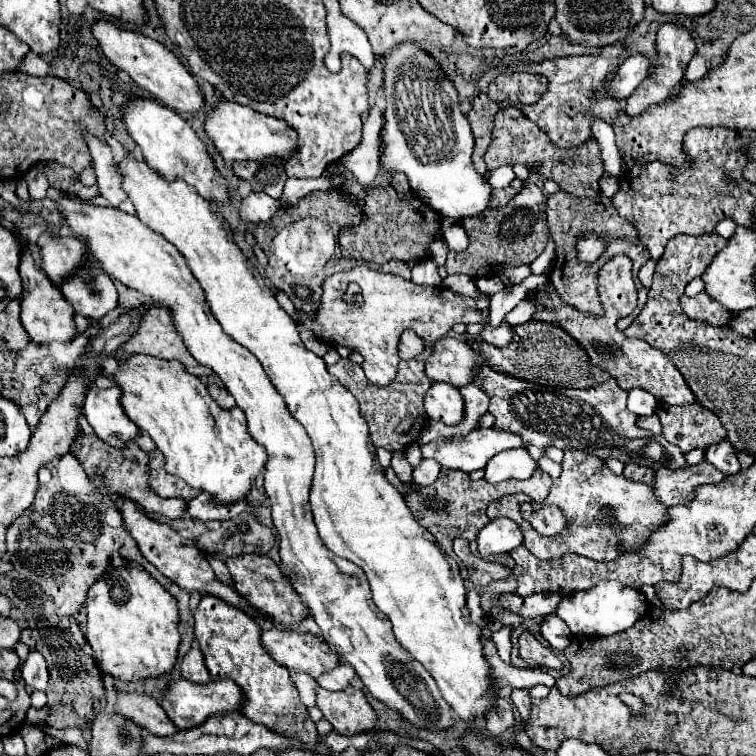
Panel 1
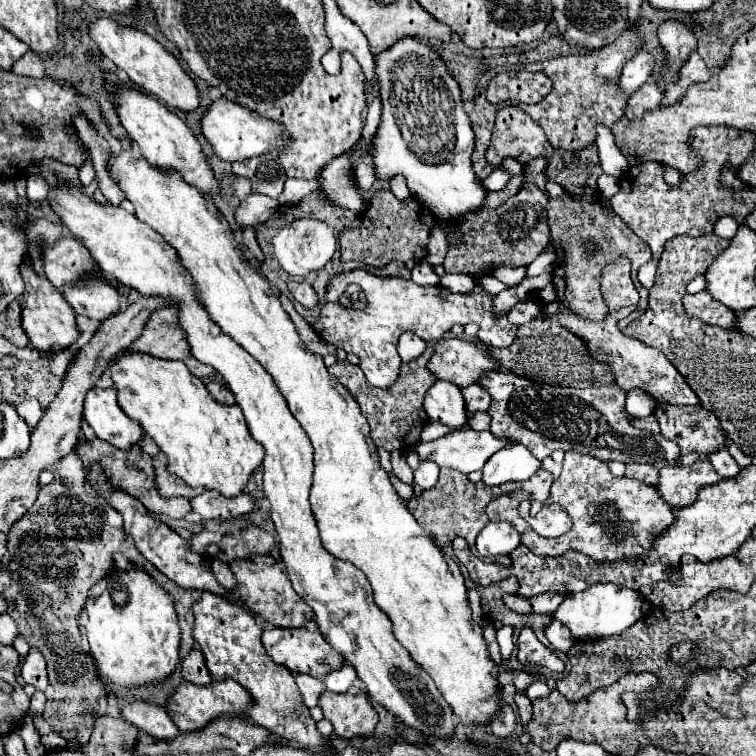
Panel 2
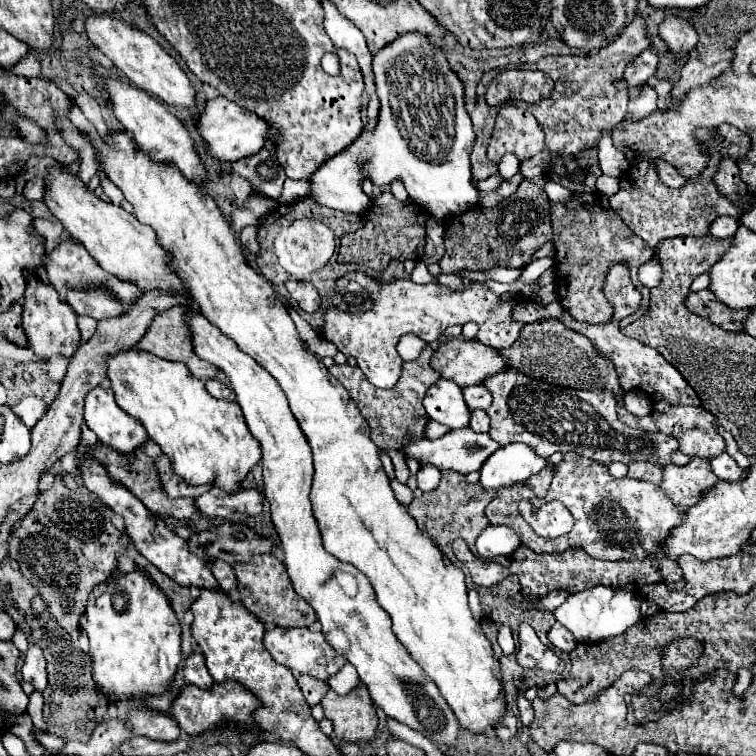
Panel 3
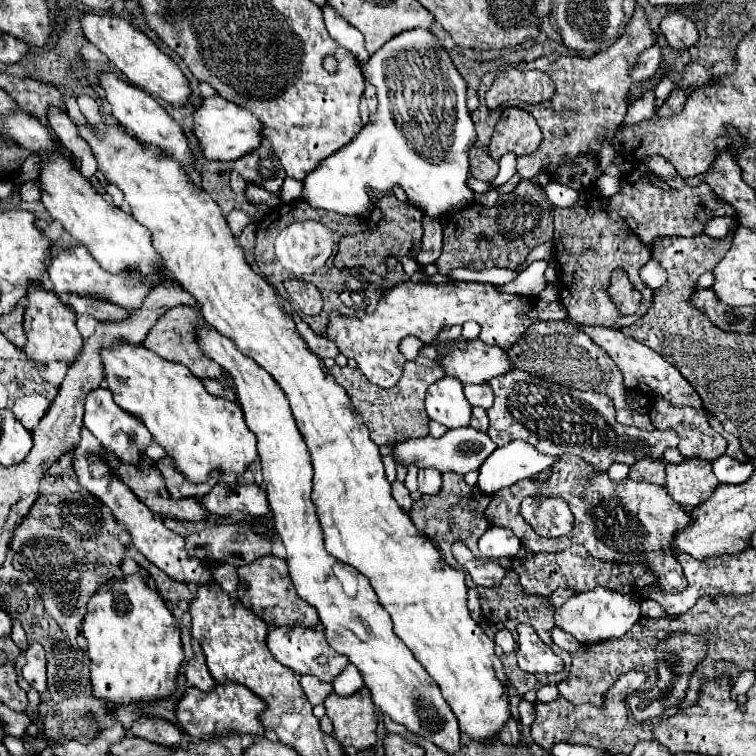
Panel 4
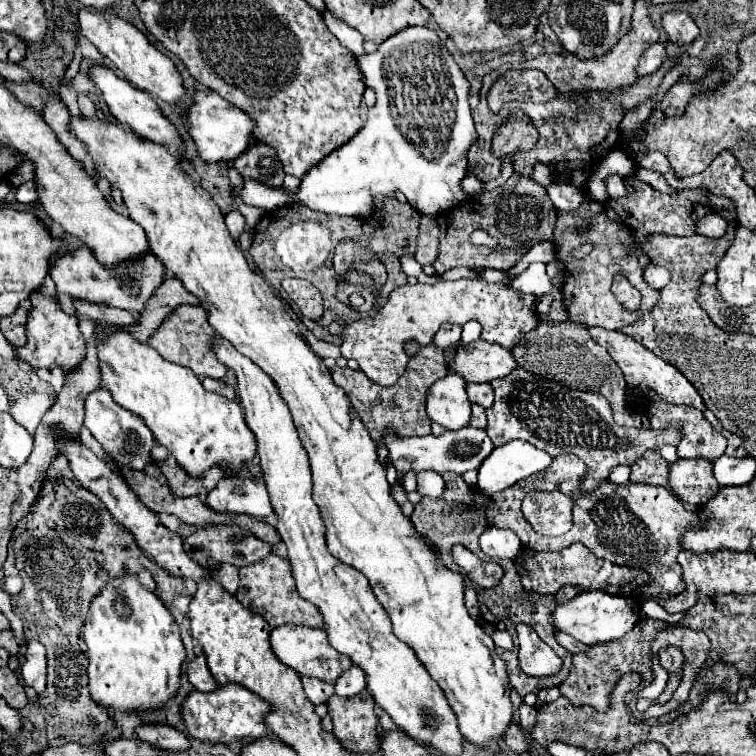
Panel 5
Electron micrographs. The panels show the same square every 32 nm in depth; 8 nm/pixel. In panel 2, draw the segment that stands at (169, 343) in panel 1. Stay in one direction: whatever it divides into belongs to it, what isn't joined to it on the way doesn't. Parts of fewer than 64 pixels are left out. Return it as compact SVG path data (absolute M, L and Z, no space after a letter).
M174 306L162 308L160 312L152 312L148 328L144 328L144 336L140 336L140 340L136 340L136 344L132 344L128 350L146 352L164 360L182 360L188 370L200 380L214 378L216 370L208 364L198 362L192 356L186 332L180 328L180 320L176 316L178 310Z

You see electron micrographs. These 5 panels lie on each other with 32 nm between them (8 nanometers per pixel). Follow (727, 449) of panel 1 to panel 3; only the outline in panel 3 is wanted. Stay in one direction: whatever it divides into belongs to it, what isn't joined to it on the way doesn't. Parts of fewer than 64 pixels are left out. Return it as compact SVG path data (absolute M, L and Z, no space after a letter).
M722 452L722 454L716 456L716 458L712 458L710 464L712 464L714 474L716 474L720 480L724 480L724 482L744 480L744 478L748 476L748 470L750 470L750 468L740 468L740 466L736 464L736 460L734 460L732 456L728 456L726 452Z

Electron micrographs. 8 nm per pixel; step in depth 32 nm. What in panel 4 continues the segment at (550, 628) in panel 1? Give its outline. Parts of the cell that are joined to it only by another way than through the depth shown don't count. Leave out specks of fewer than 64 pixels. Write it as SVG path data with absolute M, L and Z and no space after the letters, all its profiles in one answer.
M558 628L552 630L552 640L554 640L560 648L564 648L566 652L576 652L576 650L582 646L582 644L576 642L568 632L562 632L562 630L558 630Z

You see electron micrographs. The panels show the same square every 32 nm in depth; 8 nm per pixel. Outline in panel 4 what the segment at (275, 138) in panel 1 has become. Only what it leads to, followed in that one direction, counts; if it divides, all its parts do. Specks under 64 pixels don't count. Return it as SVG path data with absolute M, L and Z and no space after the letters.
M204 96L198 110L194 112L194 126L192 126L194 136L198 138L202 156L206 160L224 160L224 162L234 162L240 156L256 150L262 142L260 136L260 122L248 112L240 110L236 104L224 100L222 96Z

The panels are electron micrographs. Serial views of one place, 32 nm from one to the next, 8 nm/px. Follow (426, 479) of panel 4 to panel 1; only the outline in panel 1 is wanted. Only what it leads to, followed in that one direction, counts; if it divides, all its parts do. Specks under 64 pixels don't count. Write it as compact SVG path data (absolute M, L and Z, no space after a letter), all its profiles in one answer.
M422 460L418 468L414 468L414 482L418 486L432 486L440 474L440 464L434 460Z

